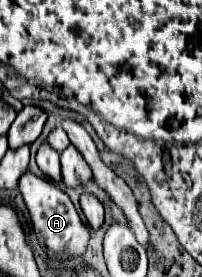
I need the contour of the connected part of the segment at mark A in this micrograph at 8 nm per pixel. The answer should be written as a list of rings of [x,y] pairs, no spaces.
[[[27,171],[19,179],[19,191],[29,209],[33,231],[49,255],[69,255],[69,257],[85,255],[89,243],[89,229],[83,225],[77,209],[73,207],[65,191],[61,191],[55,183],[49,183],[45,177],[33,175],[31,171]]]

